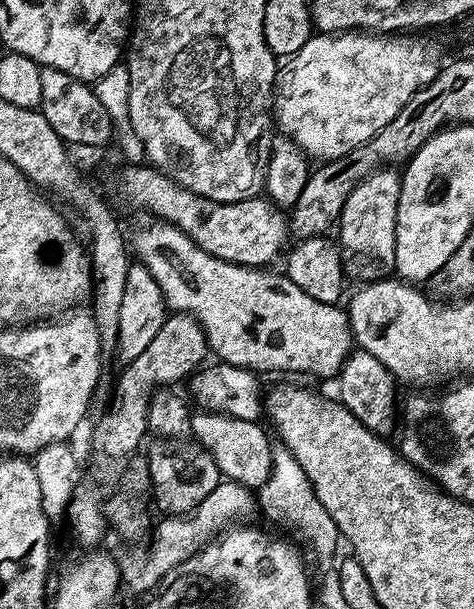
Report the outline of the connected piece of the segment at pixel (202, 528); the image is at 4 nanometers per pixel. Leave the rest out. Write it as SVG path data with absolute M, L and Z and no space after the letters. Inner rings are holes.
M222 479L218 483L218 487L214 487L214 491L210 491L210 495L206 495L206 499L196 502L194 515L189 517L168 515L163 518L164 522L160 525L160 538L153 543L152 550L148 553L149 558L144 553L128 553L124 558L122 556L119 558L118 564L123 584L125 586L136 585L139 581L145 581L148 585L154 584L160 576L163 578L181 559L191 557L196 550L209 544L210 538L213 536L211 533L219 525L227 526L232 523L227 523L227 521L232 521L235 517L248 517L252 512L256 513L257 509L257 494L249 486L237 481Z

